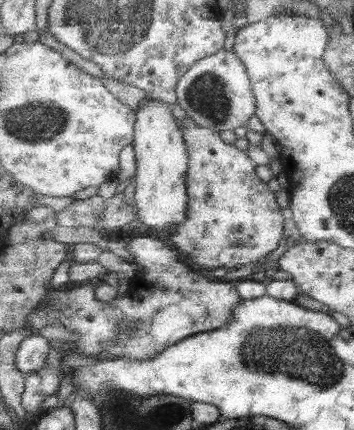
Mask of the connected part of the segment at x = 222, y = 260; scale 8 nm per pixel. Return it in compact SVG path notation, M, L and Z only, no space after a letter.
M193 118L179 120L183 133L186 135L191 153L191 167L188 174L188 189L190 193L190 211L188 221L172 232L169 239L180 252L186 253L194 264L207 270L221 269L237 271L251 263L257 264L257 270L264 270L268 265L267 257L277 251L283 242L284 227L287 219L283 207L277 201L275 191L269 187L269 182L259 175L258 165L247 150L241 150L235 144L229 144L223 139L222 132L206 128Z

